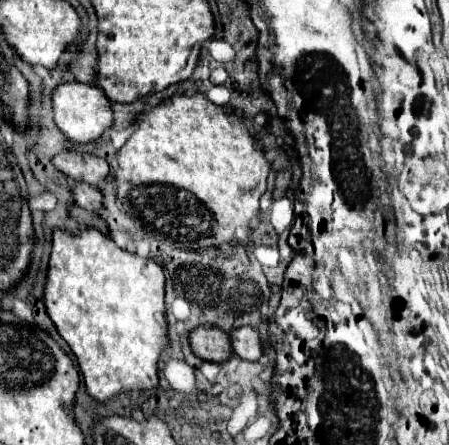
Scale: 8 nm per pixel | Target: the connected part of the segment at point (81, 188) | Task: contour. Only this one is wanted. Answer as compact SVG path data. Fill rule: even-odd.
M79 181L79 183L75 183L71 193L73 193L75 205L89 209L89 211L101 211L101 193L97 187Z

